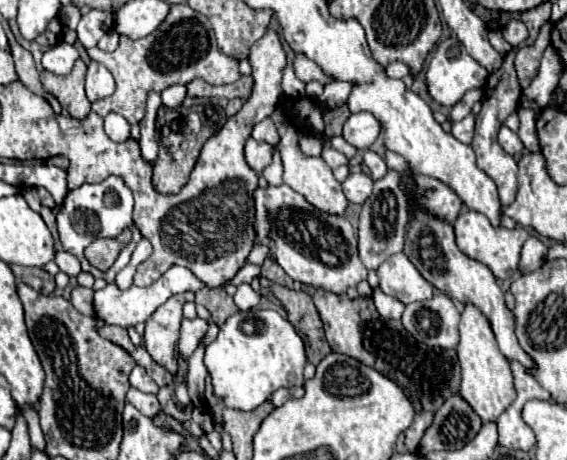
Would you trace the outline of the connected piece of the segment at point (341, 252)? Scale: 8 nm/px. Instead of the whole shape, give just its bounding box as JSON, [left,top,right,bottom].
[254,184,368,294]

